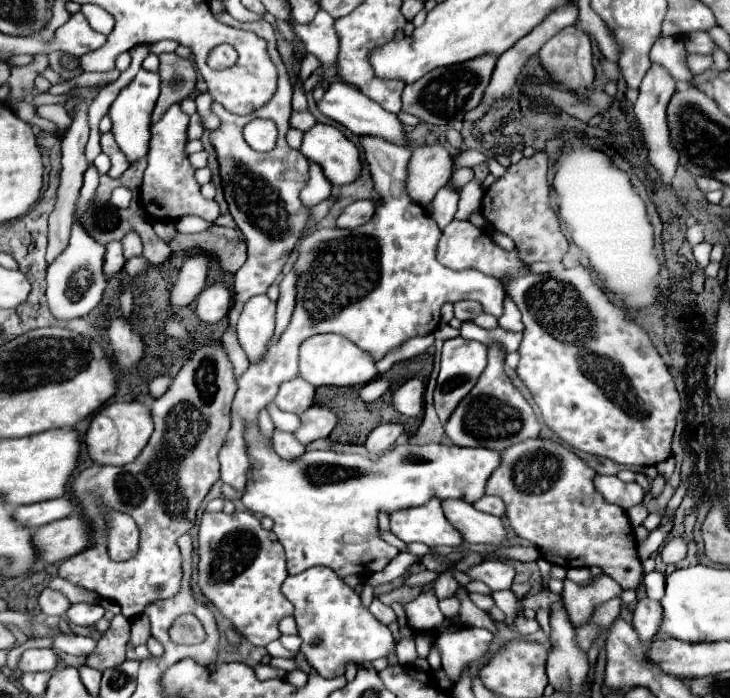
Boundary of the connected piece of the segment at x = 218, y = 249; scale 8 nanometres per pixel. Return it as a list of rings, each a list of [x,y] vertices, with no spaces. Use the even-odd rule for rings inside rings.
[[[213,225],[210,233],[184,235],[176,233],[174,239],[168,241],[172,251],[206,251],[216,253],[220,267],[224,271],[236,273],[246,261],[246,243],[239,237],[236,229]]]

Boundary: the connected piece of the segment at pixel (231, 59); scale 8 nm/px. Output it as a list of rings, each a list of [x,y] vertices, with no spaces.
[[[224,44],[210,52],[207,63],[212,69],[222,70],[233,66],[236,60],[237,53],[234,48]]]

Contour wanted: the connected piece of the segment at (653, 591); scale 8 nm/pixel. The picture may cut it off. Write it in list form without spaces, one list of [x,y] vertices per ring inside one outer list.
[[[652,571],[644,577],[646,593],[650,599],[662,599],[664,597],[664,575],[658,571]]]

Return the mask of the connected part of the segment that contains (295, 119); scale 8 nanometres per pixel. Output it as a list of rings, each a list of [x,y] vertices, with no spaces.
[[[292,109],[292,115],[290,115],[290,125],[292,127],[308,131],[314,123],[316,123],[316,119],[314,119],[314,115],[310,111],[294,111]]]

